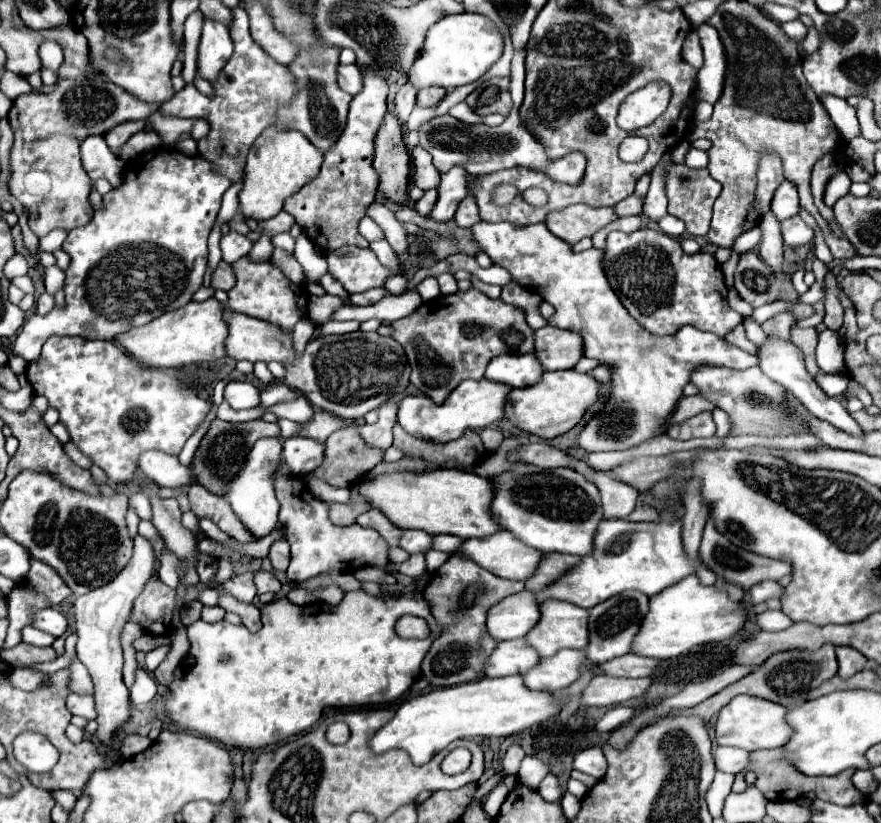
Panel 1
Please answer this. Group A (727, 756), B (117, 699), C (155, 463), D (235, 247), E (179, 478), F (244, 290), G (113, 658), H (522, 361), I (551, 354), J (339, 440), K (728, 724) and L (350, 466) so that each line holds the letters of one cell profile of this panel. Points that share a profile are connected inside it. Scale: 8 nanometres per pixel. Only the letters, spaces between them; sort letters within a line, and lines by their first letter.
A
B G
C E
D
F
H
I
J L
K

